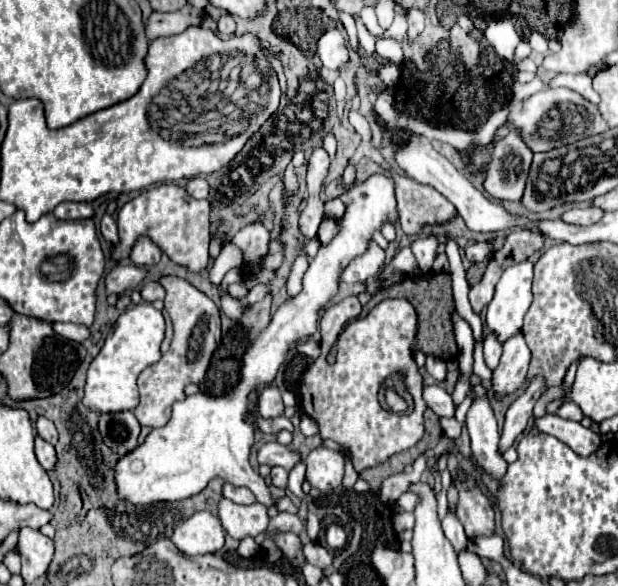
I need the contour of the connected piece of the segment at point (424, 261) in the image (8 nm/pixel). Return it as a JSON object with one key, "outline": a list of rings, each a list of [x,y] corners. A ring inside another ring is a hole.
{"outline":[[[427,234],[427,236],[419,236],[413,244],[411,244],[411,250],[419,262],[419,268],[421,272],[429,272],[431,266],[433,266],[433,260],[437,256],[437,246],[439,246],[439,240],[437,240],[437,234]]]}

